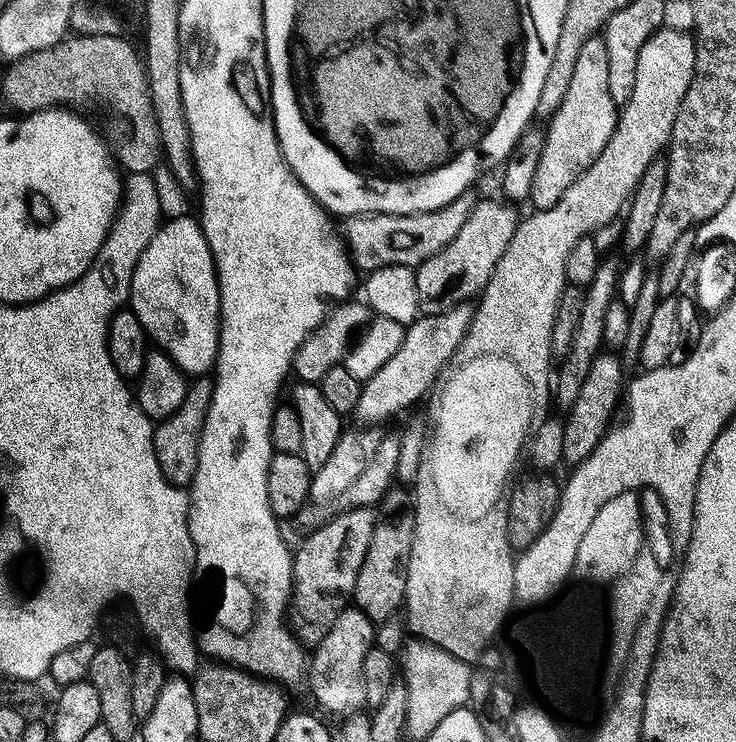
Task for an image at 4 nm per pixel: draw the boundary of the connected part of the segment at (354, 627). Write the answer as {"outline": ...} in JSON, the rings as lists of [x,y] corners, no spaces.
{"outline":[[[358,607],[344,608],[334,621],[334,626],[330,626],[330,634],[315,645],[313,652],[316,653],[308,668],[308,688],[326,711],[333,712],[338,718],[345,718],[365,707],[362,662],[366,662],[366,654],[373,647],[374,621]]]}

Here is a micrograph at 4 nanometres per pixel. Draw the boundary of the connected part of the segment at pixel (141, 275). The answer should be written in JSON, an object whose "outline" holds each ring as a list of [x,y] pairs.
{"outline":[[[191,215],[165,219],[156,229],[154,238],[142,250],[136,273],[132,276],[130,311],[144,327],[145,337],[159,351],[165,352],[189,378],[200,378],[213,371],[216,351],[220,349],[220,291],[212,251],[200,228],[199,219]]]}

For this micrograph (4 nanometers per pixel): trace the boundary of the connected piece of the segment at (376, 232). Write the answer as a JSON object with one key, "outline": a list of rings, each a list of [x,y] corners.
{"outline":[[[475,191],[462,193],[454,202],[442,206],[438,210],[429,212],[415,212],[414,214],[382,214],[373,212],[359,216],[349,216],[343,221],[342,240],[346,251],[355,267],[361,268],[361,273],[367,274],[384,266],[406,266],[415,269],[417,264],[426,262],[442,246],[446,246],[462,230],[466,218],[474,210],[478,202]]]}

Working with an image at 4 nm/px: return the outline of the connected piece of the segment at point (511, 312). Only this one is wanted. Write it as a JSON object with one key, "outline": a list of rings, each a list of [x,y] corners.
{"outline":[[[665,26],[659,28],[649,38],[646,46],[642,46],[642,54],[638,54],[638,74],[634,74],[634,94],[619,109],[614,126],[614,134],[610,134],[610,142],[606,142],[606,150],[594,158],[592,165],[549,208],[537,208],[529,211],[529,216],[519,221],[514,230],[514,238],[510,238],[510,246],[506,246],[506,254],[498,258],[498,266],[494,274],[490,274],[490,282],[480,293],[478,303],[472,313],[472,321],[468,333],[458,346],[460,356],[472,356],[472,352],[512,352],[512,356],[528,356],[528,352],[544,352],[552,356],[550,350],[550,330],[554,326],[552,304],[558,306],[556,292],[564,293],[566,281],[566,258],[570,258],[570,250],[574,250],[574,242],[581,236],[592,236],[595,228],[608,224],[621,215],[629,195],[638,186],[638,178],[642,178],[646,166],[654,162],[667,149],[668,139],[674,130],[674,118],[678,118],[678,106],[682,106],[682,98],[686,98],[686,90],[694,74],[694,58],[696,57],[696,41],[691,35],[679,32],[676,28]]]}

